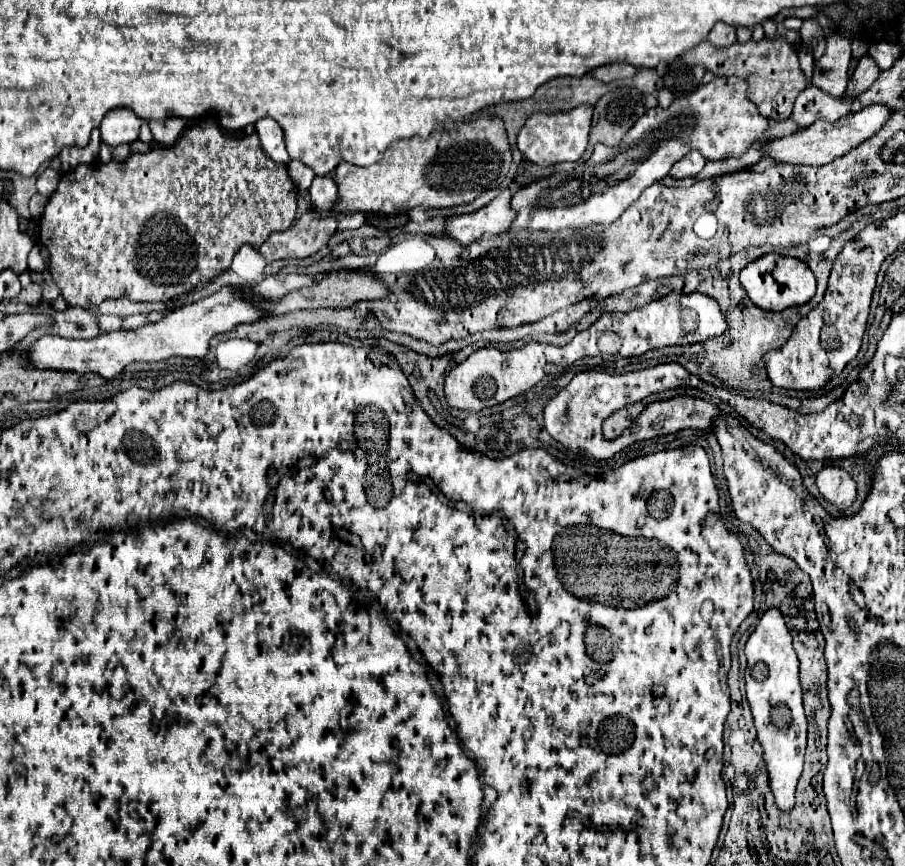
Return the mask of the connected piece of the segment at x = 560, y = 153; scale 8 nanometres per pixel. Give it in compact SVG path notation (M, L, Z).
M579 105L567 113L553 113L553 115L533 113L523 125L521 133L517 133L517 149L529 163L541 167L555 165L561 161L579 161L579 157L587 149L591 117L593 117L591 105Z

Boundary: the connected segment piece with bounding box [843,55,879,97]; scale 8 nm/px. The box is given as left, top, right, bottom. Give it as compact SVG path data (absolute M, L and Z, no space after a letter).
M861 57L859 65L855 69L855 73L851 75L849 83L847 83L847 91L843 93L843 97L859 97L865 89L869 89L873 85L873 81L879 77L879 67L871 57Z

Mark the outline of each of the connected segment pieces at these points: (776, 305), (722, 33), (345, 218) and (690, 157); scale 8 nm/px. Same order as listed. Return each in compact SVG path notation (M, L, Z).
M777 253L763 255L745 265L741 271L741 285L747 291L749 299L765 311L783 311L787 307L803 305L815 295L815 275L809 269L809 265L801 259Z
M717 23L711 33L709 33L709 41L715 45L715 47L729 47L737 41L737 35L735 35L735 27L733 25L725 25L725 23Z
M363 213L341 215L339 217L339 231L343 231L343 229L359 229L363 223L365 223L365 215Z
M691 151L671 167L669 175L675 179L695 177L703 167L705 167L705 157L701 157L701 153L697 153L697 151Z

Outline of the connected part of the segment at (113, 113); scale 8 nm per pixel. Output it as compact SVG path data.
M125 107L111 109L99 125L101 139L111 147L117 147L121 143L133 143L139 137L139 127L141 127L141 119L135 117Z

